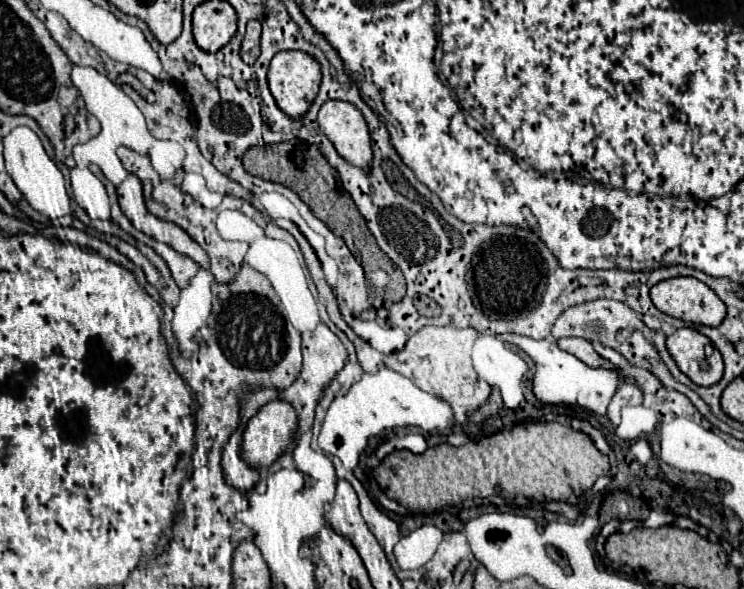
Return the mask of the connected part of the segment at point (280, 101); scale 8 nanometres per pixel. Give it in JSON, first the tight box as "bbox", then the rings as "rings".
{"bbox":[268,52,320,120],"rings":[[[278,52],[272,62],[270,62],[270,70],[268,70],[268,86],[270,92],[276,100],[276,106],[288,114],[292,120],[300,120],[300,116],[304,116],[304,112],[308,112],[308,108],[312,106],[312,100],[318,94],[320,88],[320,64],[308,56],[306,52]]]}

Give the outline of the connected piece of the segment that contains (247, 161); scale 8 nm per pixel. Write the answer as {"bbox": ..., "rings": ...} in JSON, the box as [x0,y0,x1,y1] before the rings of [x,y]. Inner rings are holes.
{"bbox":[244,138,406,302],"rings":[[[292,138],[288,142],[282,144],[274,144],[274,146],[264,146],[264,148],[252,148],[244,154],[244,168],[246,172],[250,172],[252,176],[258,176],[262,180],[270,180],[270,182],[278,182],[284,184],[286,188],[290,188],[292,192],[296,192],[300,196],[300,200],[304,200],[304,204],[312,210],[312,214],[322,220],[336,236],[340,236],[346,246],[350,248],[350,252],[354,254],[354,258],[362,264],[364,272],[370,274],[378,268],[382,268],[388,274],[388,284],[386,284],[386,302],[400,302],[406,294],[406,282],[404,276],[400,272],[400,268],[378,248],[372,232],[366,226],[366,220],[360,216],[360,212],[356,210],[350,194],[342,188],[342,190],[330,190],[328,182],[324,180],[324,176],[314,168],[314,164],[306,166],[306,158],[308,156],[308,144],[300,138]]]}

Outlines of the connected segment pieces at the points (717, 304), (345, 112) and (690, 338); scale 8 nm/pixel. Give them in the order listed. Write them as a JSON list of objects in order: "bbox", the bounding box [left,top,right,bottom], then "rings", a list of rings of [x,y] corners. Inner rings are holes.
[{"bbox":[650,278,724,326],"rings":[[[670,278],[650,290],[650,298],[658,310],[668,316],[692,324],[716,326],[724,320],[724,302],[696,278]]]},{"bbox":[318,100,372,170],"rings":[[[328,100],[318,112],[318,126],[334,144],[336,152],[352,166],[362,170],[372,166],[368,126],[356,106],[340,100]]]},{"bbox":[666,328,724,386],"rings":[[[680,328],[666,340],[666,348],[676,366],[698,386],[712,386],[724,374],[722,356],[714,354],[714,360],[706,358],[706,344],[710,344],[710,340],[692,328]]]}]

